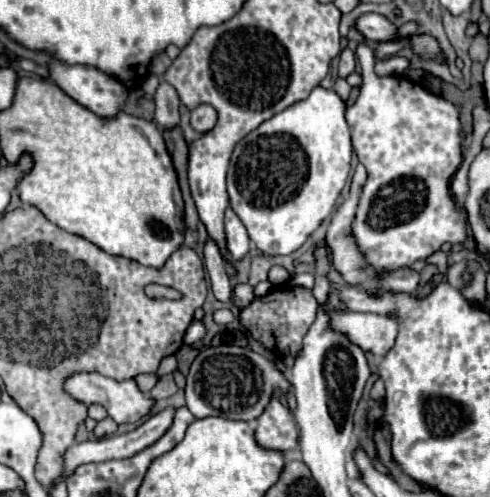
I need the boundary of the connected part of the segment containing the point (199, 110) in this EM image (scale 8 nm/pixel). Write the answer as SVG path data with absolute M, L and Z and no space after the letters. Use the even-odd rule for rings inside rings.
M198 105L192 111L190 123L192 123L194 131L198 131L198 133L210 131L216 125L216 111L214 111L214 107L210 107L210 105Z

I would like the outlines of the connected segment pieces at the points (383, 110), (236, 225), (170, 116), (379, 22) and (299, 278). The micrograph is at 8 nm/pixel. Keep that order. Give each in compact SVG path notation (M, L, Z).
M366 43L356 49L356 57L362 65L364 83L356 103L346 109L346 121L350 125L354 153L366 167L368 179L360 193L356 217L352 221L352 235L356 239L356 247L366 257L368 267L376 275L384 275L400 267L410 267L418 259L430 257L444 243L458 245L466 239L466 221L450 195L450 179L462 163L460 119L456 105L428 93L424 87L408 81L406 77L378 77L374 73L374 53Z
M226 209L224 217L224 231L226 231L226 253L232 263L238 263L248 253L248 233L242 221L236 217L232 209Z
M166 81L160 83L156 95L156 113L154 113L154 123L158 125L160 131L170 131L180 123L180 115L178 115L178 107L180 107L180 99L178 93L174 91L174 87L170 87Z
M378 13L362 15L356 21L356 27L370 41L392 41L396 39L396 29L398 29L392 21L388 21L384 15Z
M313 273L297 274L291 277L291 279L286 283L289 287L300 286L308 289L313 289L315 284Z

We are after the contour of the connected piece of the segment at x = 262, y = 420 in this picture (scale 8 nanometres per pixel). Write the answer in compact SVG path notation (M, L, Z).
M272 397L264 413L256 419L254 429L256 443L264 449L288 453L298 449L300 431L296 427L292 411L280 403L278 397Z

